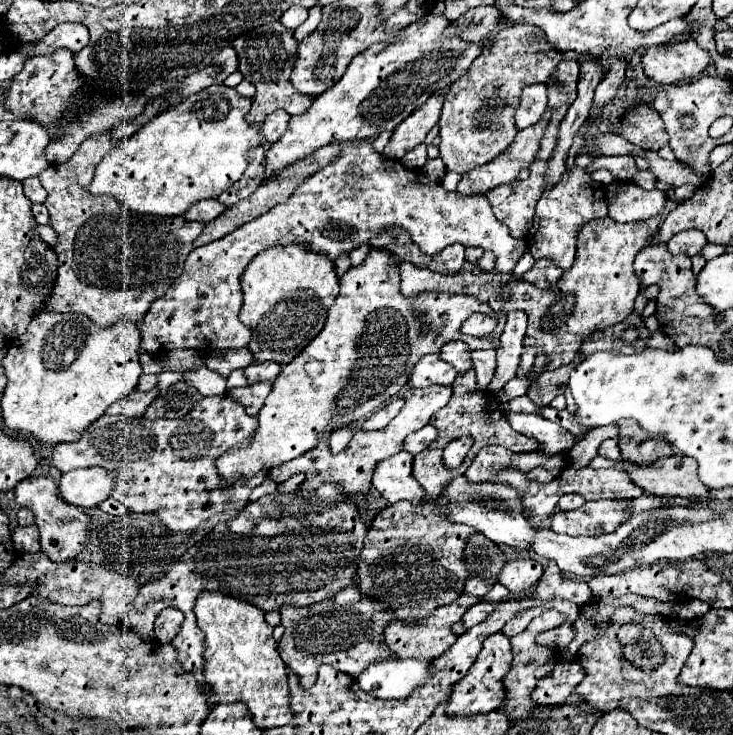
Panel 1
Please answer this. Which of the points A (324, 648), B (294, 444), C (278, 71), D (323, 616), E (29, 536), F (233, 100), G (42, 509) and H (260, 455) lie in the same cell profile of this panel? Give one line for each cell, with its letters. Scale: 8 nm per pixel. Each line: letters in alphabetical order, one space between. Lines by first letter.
A D
B H
C
E
F
G

